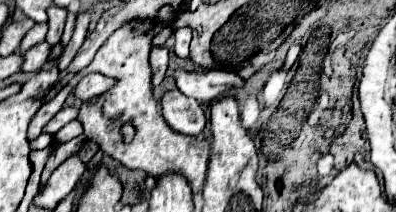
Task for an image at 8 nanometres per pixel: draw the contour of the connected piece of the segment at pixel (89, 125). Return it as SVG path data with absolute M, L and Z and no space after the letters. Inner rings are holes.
M135 19L135 21L127 21L125 25L121 25L101 45L95 59L85 69L79 71L51 101L47 101L41 107L41 111L29 123L29 139L37 137L43 131L43 127L49 123L49 119L55 117L55 113L63 109L65 99L69 97L73 87L84 76L97 72L109 75L109 77L117 77L115 87L109 89L107 93L103 93L97 103L89 105L85 101L79 107L79 117L77 119L83 123L87 139L95 141L103 153L107 153L113 159L121 161L129 169L141 169L147 175L153 175L157 179L163 177L165 173L181 173L187 179L187 183L191 185L193 195L197 195L197 193L203 191L203 183L205 183L207 163L209 163L209 157L211 157L209 143L205 139L199 139L199 137L189 137L189 135L175 133L167 125L167 121L163 119L163 115L161 115L161 111L159 111L159 107L153 99L153 93L151 93L149 53L151 53L151 41L153 41L155 35L139 35L139 23L151 23L151 19ZM129 119L133 119L137 135L129 145L125 145L123 135L119 133L119 129Z

